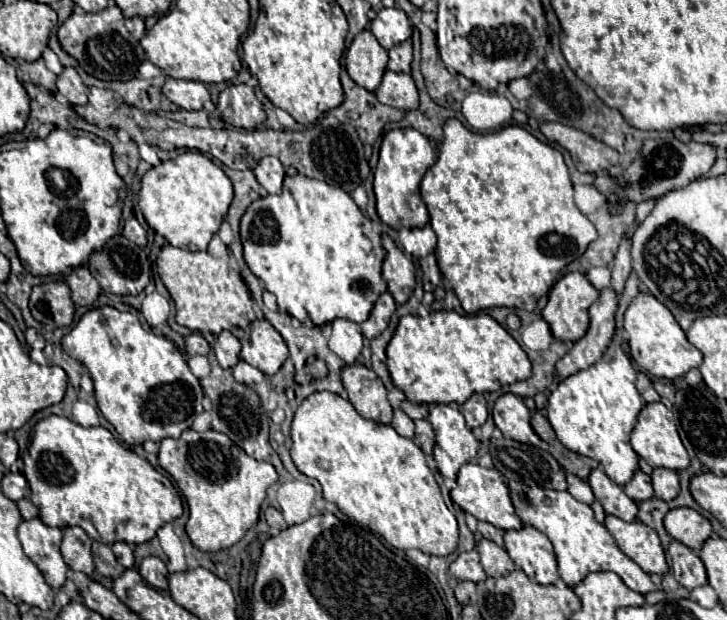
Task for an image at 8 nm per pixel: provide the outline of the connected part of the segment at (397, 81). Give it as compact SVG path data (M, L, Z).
M385 72L381 86L375 90L381 104L399 108L399 110L417 110L419 94L415 82L409 74L401 72Z

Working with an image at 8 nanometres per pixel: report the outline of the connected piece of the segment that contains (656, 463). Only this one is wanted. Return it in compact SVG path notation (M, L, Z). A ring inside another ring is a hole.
M653 402L653 404L645 404L645 408L639 412L639 418L637 418L637 424L633 428L633 434L631 434L631 446L633 450L653 468L669 468L669 470L675 470L675 472L681 472L689 466L689 454L677 434L677 426L673 422L673 414L671 410L661 404L661 402Z

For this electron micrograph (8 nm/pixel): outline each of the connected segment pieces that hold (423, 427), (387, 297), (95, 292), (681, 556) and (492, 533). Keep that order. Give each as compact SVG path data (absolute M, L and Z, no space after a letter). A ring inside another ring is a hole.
M415 420L415 438L413 442L425 452L431 454L433 452L433 444L435 444L435 434L433 428L427 420Z
M385 292L383 296L379 296L379 300L375 302L375 306L371 310L371 316L361 324L363 336L369 338L369 340L375 338L375 336L379 336L387 328L389 318L395 312L395 308L397 308L397 304L395 304L395 300L393 300L393 296L389 292Z
M79 266L75 268L69 278L67 278L67 284L71 288L71 296L73 296L73 302L77 306L93 306L93 302L99 298L101 294L101 286L99 282L93 278L93 274L89 272L87 266Z
M673 540L667 552L671 556L673 576L681 586L685 586L687 590L693 590L697 586L707 584L705 566L703 566L701 558L691 548L687 548L685 544Z
M479 522L479 532L481 532L481 536L483 536L483 538L493 540L495 544L503 546L503 530L501 530L501 528L491 526L489 522Z

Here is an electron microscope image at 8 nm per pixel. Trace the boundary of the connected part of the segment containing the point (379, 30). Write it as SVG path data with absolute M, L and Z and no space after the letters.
M383 8L377 14L377 18L371 20L369 28L375 34L377 42L385 50L389 50L391 46L411 38L411 34L413 34L413 26L409 24L407 14L399 8Z

